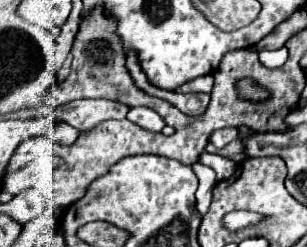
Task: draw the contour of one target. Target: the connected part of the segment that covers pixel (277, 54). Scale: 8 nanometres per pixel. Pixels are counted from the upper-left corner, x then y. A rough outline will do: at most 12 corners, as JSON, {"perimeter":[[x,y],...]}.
{"perimeter":[[262,50],[260,62],[270,69],[280,68],[289,52],[278,50]]}

